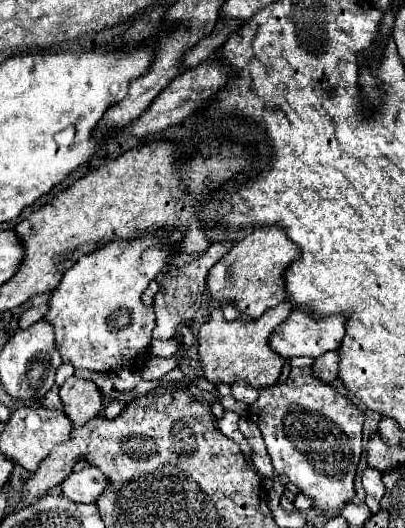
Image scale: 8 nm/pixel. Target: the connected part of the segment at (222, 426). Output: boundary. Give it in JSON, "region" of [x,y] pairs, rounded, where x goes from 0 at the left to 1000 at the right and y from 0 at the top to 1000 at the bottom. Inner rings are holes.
{"region":[[[556,775],[556,778],[551,778],[551,790],[536,797],[536,809],[541,809],[541,816],[546,816],[551,824],[560,824],[570,835],[580,835],[580,839],[595,843],[595,854],[605,858],[605,869],[615,873],[615,869],[620,869],[615,839],[610,839],[610,831],[600,828],[600,820],[590,816],[585,801],[590,801],[590,782]]]}

